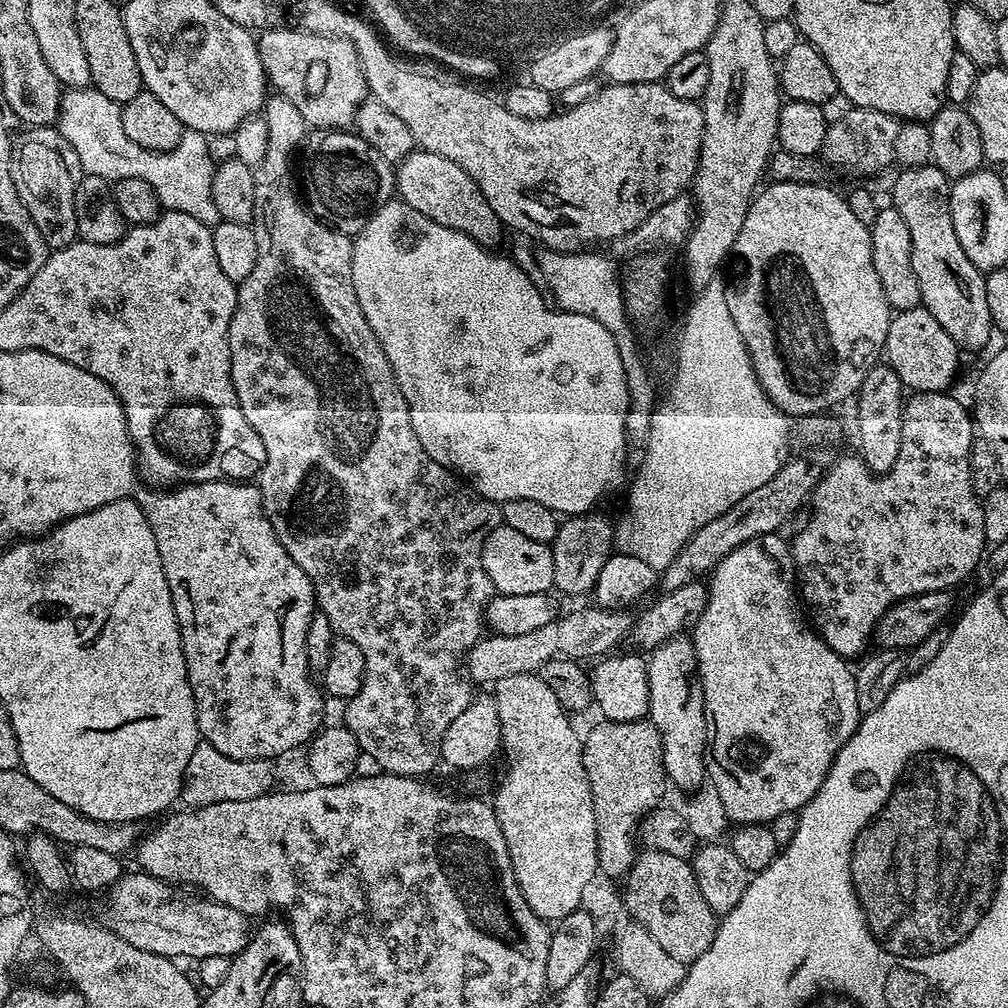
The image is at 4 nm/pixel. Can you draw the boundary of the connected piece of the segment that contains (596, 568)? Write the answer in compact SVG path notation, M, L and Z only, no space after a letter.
M600 510L584 512L580 516L569 516L561 519L558 526L558 534L550 545L552 549L552 557L554 558L554 582L552 588L555 589L561 597L564 596L584 596L593 591L598 582L598 574L602 574L602 566L606 566L606 562L614 554L614 524L603 516Z

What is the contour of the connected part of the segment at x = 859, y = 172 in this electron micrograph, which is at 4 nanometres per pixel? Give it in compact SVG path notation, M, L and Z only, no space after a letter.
M853 106L842 118L838 118L838 122L828 125L822 157L826 163L852 176L870 176L883 168L893 167L896 159L894 141L898 138L900 125L897 117L882 110Z

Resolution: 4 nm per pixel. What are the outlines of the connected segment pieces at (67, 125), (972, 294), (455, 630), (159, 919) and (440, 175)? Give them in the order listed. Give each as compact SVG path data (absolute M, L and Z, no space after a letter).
M69 88L61 95L58 130L80 159L81 173L97 176L109 182L124 178L140 178L153 188L161 209L190 214L198 222L215 226L221 217L214 204L211 182L217 165L210 158L208 137L193 128L185 130L178 146L169 152L155 152L130 142L122 130L121 105L114 103L97 88Z
M931 162L917 168L904 168L892 184L891 207L902 214L910 229L914 274L918 278L920 303L938 318L942 330L954 338L956 347L976 352L994 336L990 305L986 302L985 273L979 272L966 258L958 234L954 234L954 218L950 214L950 179Z
M279 94L269 95L265 99L262 115L267 129L266 154L263 155L262 162L254 165L254 210L251 221L258 238L258 262L254 262L250 278L246 278L237 287L236 309L228 331L234 394L238 398L238 406L242 406L242 414L246 414L246 422L250 422L258 438L262 438L262 446L266 446L266 462L260 468L258 487L270 526L290 558L294 558L294 562L302 566L302 570L310 578L319 611L330 622L337 637L355 642L358 650L362 650L362 658L366 658L362 690L358 690L358 694L347 701L345 708L348 709L344 712L343 727L351 730L361 752L371 754L385 773L424 778L429 775L427 772L435 770L436 764L441 763L440 747L446 730L450 730L450 722L454 722L454 718L458 718L458 714L462 714L462 710L466 710L466 706L470 706L474 699L474 684L467 675L462 674L462 661L467 657L468 651L479 642L486 628L488 603L492 600L494 589L482 566L482 546L492 531L501 527L502 508L497 501L485 498L457 473L434 462L434 458L430 458L430 454L422 450L422 442L418 442L418 434L414 434L408 403L394 378L394 370L374 330L370 330L370 322L366 322L362 306L358 306L358 294L354 294L353 237L335 226L317 220L298 195L297 181L296 184L292 181L292 155L300 143L305 143L304 131L309 131L310 125L302 118L298 106L294 106L290 98Z
M125 871L107 893L108 908L101 910L98 920L130 942L130 946L138 946L138 950L159 956L189 956L192 962L199 962L202 958L237 956L248 945L254 931L253 925L248 925L251 924L249 917L216 900L200 894L191 896L188 892L191 891L181 890L177 885L146 872Z
M417 150L395 165L394 171L395 191L399 199L418 210L418 214L426 214L426 218L458 230L474 238L474 242L479 244L496 246L499 242L500 232L502 233L500 219L494 214L494 210L490 210L490 202L482 198L482 190L478 190L478 186L472 181L470 174L462 170L462 166L450 162L450 158L442 158L442 154Z

